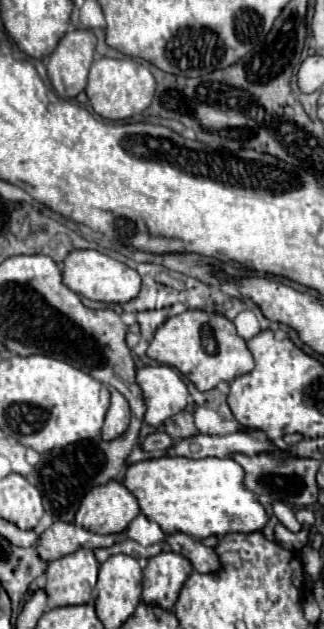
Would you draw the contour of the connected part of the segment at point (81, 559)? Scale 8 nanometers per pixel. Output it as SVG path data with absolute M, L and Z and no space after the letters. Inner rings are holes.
M79 548L47 566L45 592L49 596L49 608L87 604L97 582L97 568L93 550Z

